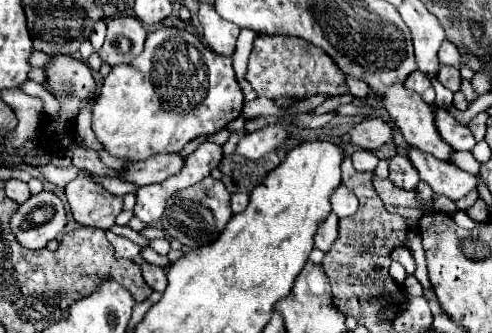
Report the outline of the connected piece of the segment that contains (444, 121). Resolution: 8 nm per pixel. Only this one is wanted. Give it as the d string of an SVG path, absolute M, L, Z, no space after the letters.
M437 109L435 111L435 119L437 119L437 129L439 135L457 151L471 151L475 147L475 137L469 131L467 125L457 123L447 111Z

